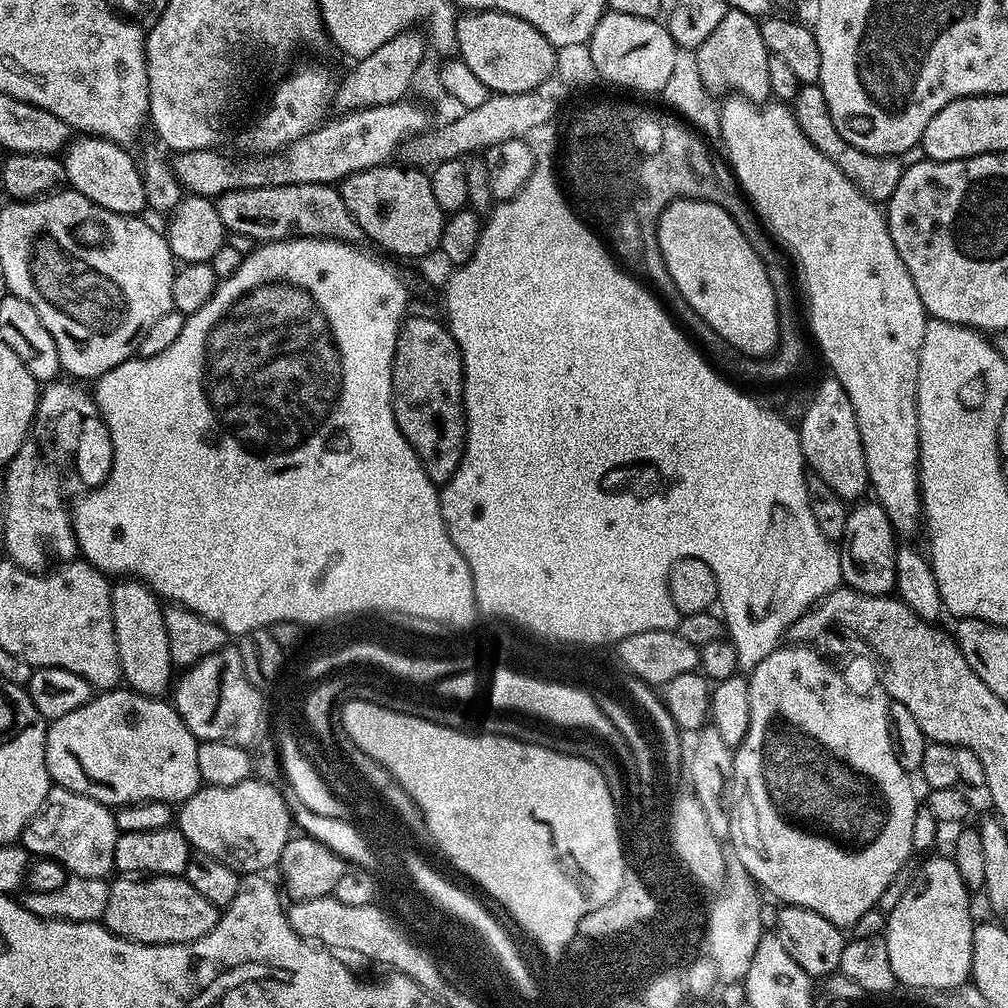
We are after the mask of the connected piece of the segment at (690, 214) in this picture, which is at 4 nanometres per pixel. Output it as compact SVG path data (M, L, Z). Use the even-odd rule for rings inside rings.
M677 199L666 205L654 225L654 243L664 260L664 271L685 302L730 346L753 358L771 356L779 342L779 314L774 288L767 278L768 268L762 258L758 258L754 246L750 246L746 234L742 234L738 222L734 222L734 218L714 202Z

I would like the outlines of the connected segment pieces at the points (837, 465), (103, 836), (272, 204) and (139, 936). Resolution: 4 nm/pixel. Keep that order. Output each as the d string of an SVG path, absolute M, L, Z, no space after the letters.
M834 378L827 379L813 390L798 423L804 463L843 500L856 502L870 488L866 454L862 450L862 438L858 434L858 422L854 418L854 406L850 406L850 398L846 390L842 390L842 382Z
M53 786L48 789L46 798L34 818L30 818L30 822L24 827L22 846L33 857L49 856L50 859L57 860L65 868L65 873L86 878L107 877L114 869L114 846L120 833L116 828L113 809L109 805L99 804L94 798L86 798L77 792Z
M330 184L239 188L233 192L223 192L215 201L215 206L218 218L222 218L228 232L246 234L257 242L316 236L319 240L345 240L348 244L359 245L365 239L364 231L346 210L339 187Z
M124 874L120 880L109 883L110 899L106 902L106 914L102 921L104 927L110 929L116 936L133 940L139 944L189 944L214 930L220 920L221 909L215 908L190 882L179 876L145 875L141 878L136 874Z

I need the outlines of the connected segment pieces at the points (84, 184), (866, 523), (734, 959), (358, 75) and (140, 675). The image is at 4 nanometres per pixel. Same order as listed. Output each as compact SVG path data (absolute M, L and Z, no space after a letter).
M81 135L62 153L64 178L71 191L80 192L90 202L123 216L135 216L148 208L146 190L140 177L140 164L132 161L129 149L103 136Z
M868 498L849 507L844 538L839 545L840 579L847 587L871 596L886 596L896 586L896 549L898 540L892 531L886 510Z
M725 875L716 894L716 906L712 915L712 925L709 926L709 937L705 940L711 949L714 966L719 969L719 983L739 983L751 971L752 962L760 951L759 942L764 934L761 922L761 910L764 905L761 891L750 875L744 880L732 880Z
M409 30L400 32L386 46L378 46L374 54L370 54L364 60L357 60L351 66L352 73L348 77L343 77L338 91L334 97L335 107L344 112L353 112L359 108L369 108L370 106L382 106L383 104L396 104L405 99L412 88L412 83L416 80L416 71L420 68L420 63L424 60L424 48L426 40L423 35L419 36L419 31Z
M131 578L113 583L112 617L123 683L143 696L163 697L164 691L173 687L174 665L170 654L170 638L166 638L164 608L156 593L139 580Z

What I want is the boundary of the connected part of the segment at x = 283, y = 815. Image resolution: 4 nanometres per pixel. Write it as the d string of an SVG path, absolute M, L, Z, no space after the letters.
M255 778L238 782L238 786L225 788L202 786L192 797L179 805L180 833L188 839L189 845L195 851L206 854L210 858L218 858L218 862L226 862L226 866L230 866L235 872L267 873L268 868L275 869L279 865L282 846L286 846L288 837L294 832L294 819L289 812L285 793L279 792L278 789L276 784L263 784L261 780Z

